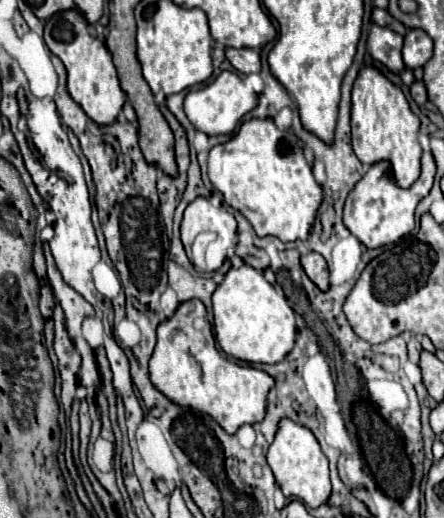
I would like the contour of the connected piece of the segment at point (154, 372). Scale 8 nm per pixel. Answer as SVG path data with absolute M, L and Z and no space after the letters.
M198 299L180 303L176 313L158 325L158 343L150 359L150 379L170 401L208 413L226 433L236 433L244 423L254 425L262 421L268 391L274 387L274 379L266 371L228 361L216 349L212 325Z

